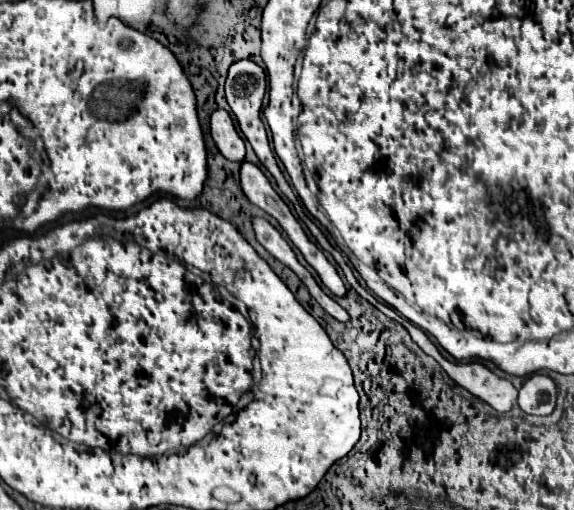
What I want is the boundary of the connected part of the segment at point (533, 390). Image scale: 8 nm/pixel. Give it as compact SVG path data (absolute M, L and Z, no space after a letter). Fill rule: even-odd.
M532 374L520 388L516 404L532 416L548 416L556 406L556 384L544 374Z

